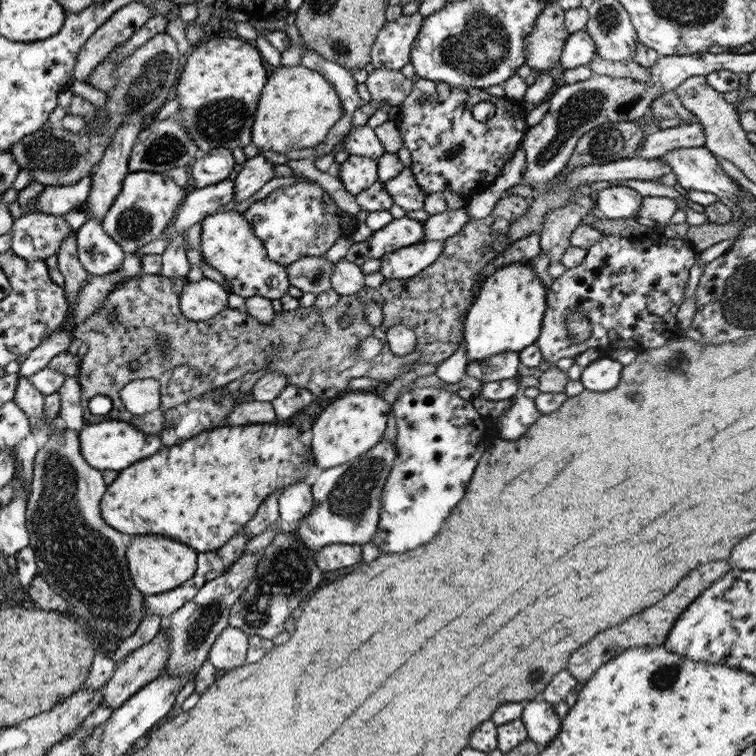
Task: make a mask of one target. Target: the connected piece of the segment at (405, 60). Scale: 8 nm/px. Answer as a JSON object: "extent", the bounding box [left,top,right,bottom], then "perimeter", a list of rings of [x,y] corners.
{"extent":[370,13,426,71],"perimeter":[[[418,13],[400,15],[394,22],[382,26],[371,49],[370,64],[375,69],[400,71],[411,62],[411,51],[422,22],[426,20]]]}

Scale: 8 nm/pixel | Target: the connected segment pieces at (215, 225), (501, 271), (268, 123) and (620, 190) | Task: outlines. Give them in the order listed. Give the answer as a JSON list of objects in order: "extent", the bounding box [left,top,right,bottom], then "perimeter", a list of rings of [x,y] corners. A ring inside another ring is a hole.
[{"extent":[200,211,290,301],"perimeter":[[[218,211],[201,220],[200,251],[203,260],[229,281],[232,293],[251,298],[264,296],[273,301],[286,295],[290,288],[287,267],[270,260],[264,243],[256,236],[252,225],[242,213]]]},{"extent":[463,261,547,360],"perimeter":[[[518,261],[500,266],[494,274],[486,277],[476,294],[474,304],[464,314],[463,341],[469,360],[486,360],[496,353],[519,352],[520,349],[535,344],[540,336],[542,319],[547,308],[545,295],[545,287],[529,261],[525,263]]]},{"extent":[251,66,344,154],"perimeter":[[[304,66],[291,68],[281,67],[274,74],[267,78],[266,86],[258,100],[258,108],[255,114],[255,121],[251,128],[252,142],[262,150],[273,150],[285,154],[291,150],[301,148],[312,148],[324,141],[330,128],[344,115],[340,97],[320,73],[314,72]]]},{"extent":[596,185,644,219],"perimeter":[[[613,185],[599,192],[596,206],[607,219],[634,218],[644,196],[625,185]]]}]

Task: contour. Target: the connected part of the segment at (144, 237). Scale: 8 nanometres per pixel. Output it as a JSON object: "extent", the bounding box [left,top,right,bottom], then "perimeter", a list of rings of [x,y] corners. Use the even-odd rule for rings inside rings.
{"extent":[101,171,184,255],"perimeter":[[[145,171],[128,173],[122,181],[121,191],[101,222],[104,232],[118,243],[124,253],[128,255],[134,253],[144,244],[161,238],[161,234],[177,215],[184,197],[184,189],[167,173]]]}

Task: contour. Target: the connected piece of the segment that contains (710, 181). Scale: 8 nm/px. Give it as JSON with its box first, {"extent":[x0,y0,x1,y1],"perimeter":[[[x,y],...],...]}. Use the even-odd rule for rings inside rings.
{"extent":[662,147,745,202],"perimeter":[[[706,147],[672,149],[662,158],[684,190],[712,192],[719,198],[724,196],[737,202],[745,194],[734,180],[726,176],[717,159]]]}

